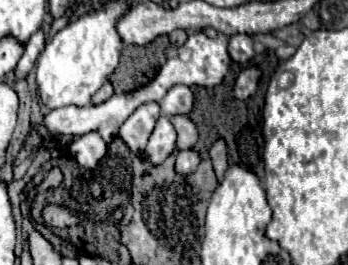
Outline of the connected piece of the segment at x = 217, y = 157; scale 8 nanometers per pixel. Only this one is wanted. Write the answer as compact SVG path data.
M217 140L211 148L211 162L213 162L213 168L215 168L215 174L217 174L217 180L221 182L223 180L223 174L227 170L227 148L225 148L225 142L223 140Z

